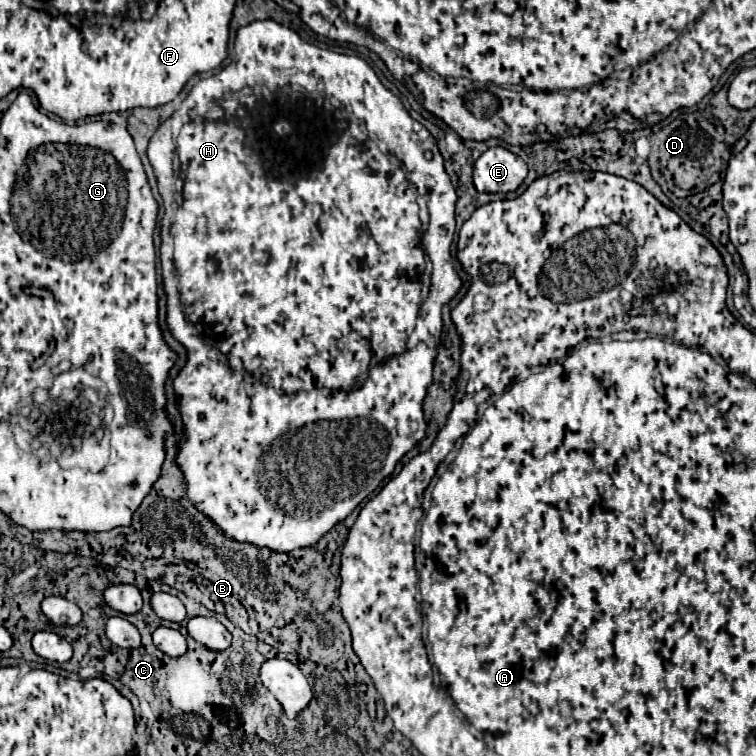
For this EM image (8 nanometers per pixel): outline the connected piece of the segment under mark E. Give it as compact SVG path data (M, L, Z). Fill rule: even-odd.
M492 147L474 163L474 185L480 193L512 193L528 175L522 157L504 147Z

